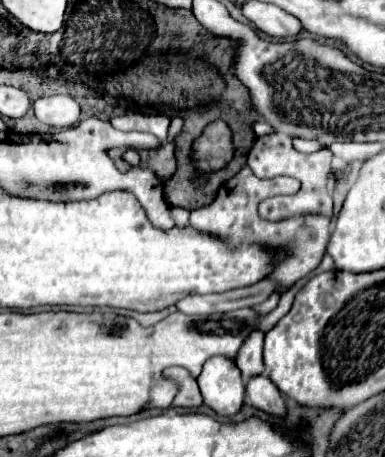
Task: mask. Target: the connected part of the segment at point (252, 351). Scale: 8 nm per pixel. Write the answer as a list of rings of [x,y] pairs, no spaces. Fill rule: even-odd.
[[[252,332],[252,336],[248,336],[248,340],[244,340],[238,358],[236,358],[236,366],[242,372],[242,378],[248,382],[254,376],[264,374],[264,362],[262,362],[262,340],[264,334],[262,332]]]

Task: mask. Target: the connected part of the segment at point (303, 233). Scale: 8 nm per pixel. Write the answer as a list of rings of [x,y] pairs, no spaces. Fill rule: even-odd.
[[[246,166],[218,188],[216,198],[208,206],[202,206],[190,212],[190,224],[198,230],[216,232],[218,236],[224,236],[234,246],[258,242],[258,244],[286,250],[290,244],[290,258],[284,258],[282,262],[278,262],[274,274],[270,274],[270,278],[278,280],[284,286],[290,286],[300,278],[308,276],[322,262],[322,256],[326,254],[326,244],[330,240],[330,220],[324,214],[298,214],[298,216],[272,222],[272,220],[260,218],[258,204],[270,196],[296,194],[298,190],[300,190],[300,182],[296,178],[276,176],[272,180],[260,180]]]

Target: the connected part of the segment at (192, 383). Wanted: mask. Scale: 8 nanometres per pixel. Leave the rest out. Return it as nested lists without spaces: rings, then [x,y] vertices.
[[[166,368],[164,376],[176,380],[180,384],[180,392],[174,400],[176,408],[198,408],[198,406],[202,406],[202,396],[200,396],[198,384],[196,384],[196,380],[192,380],[188,376],[188,372],[184,372],[182,368],[178,368],[178,372],[172,372],[172,368]]]

